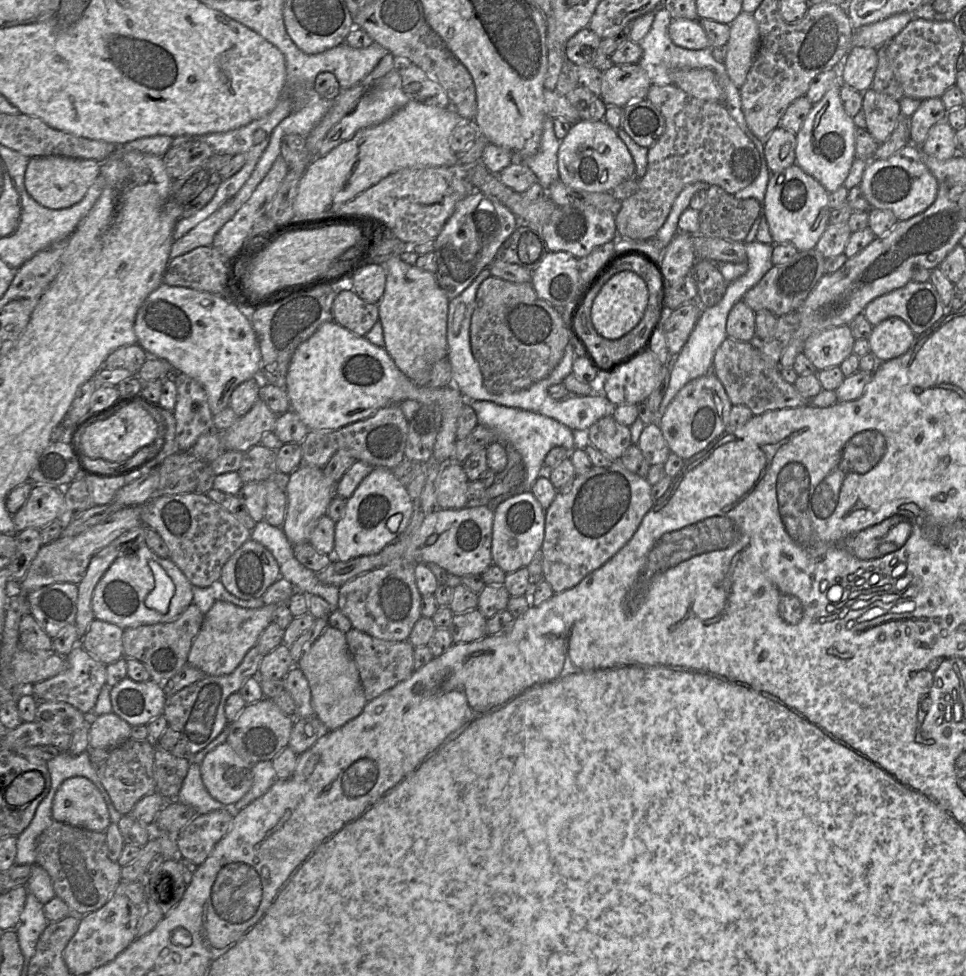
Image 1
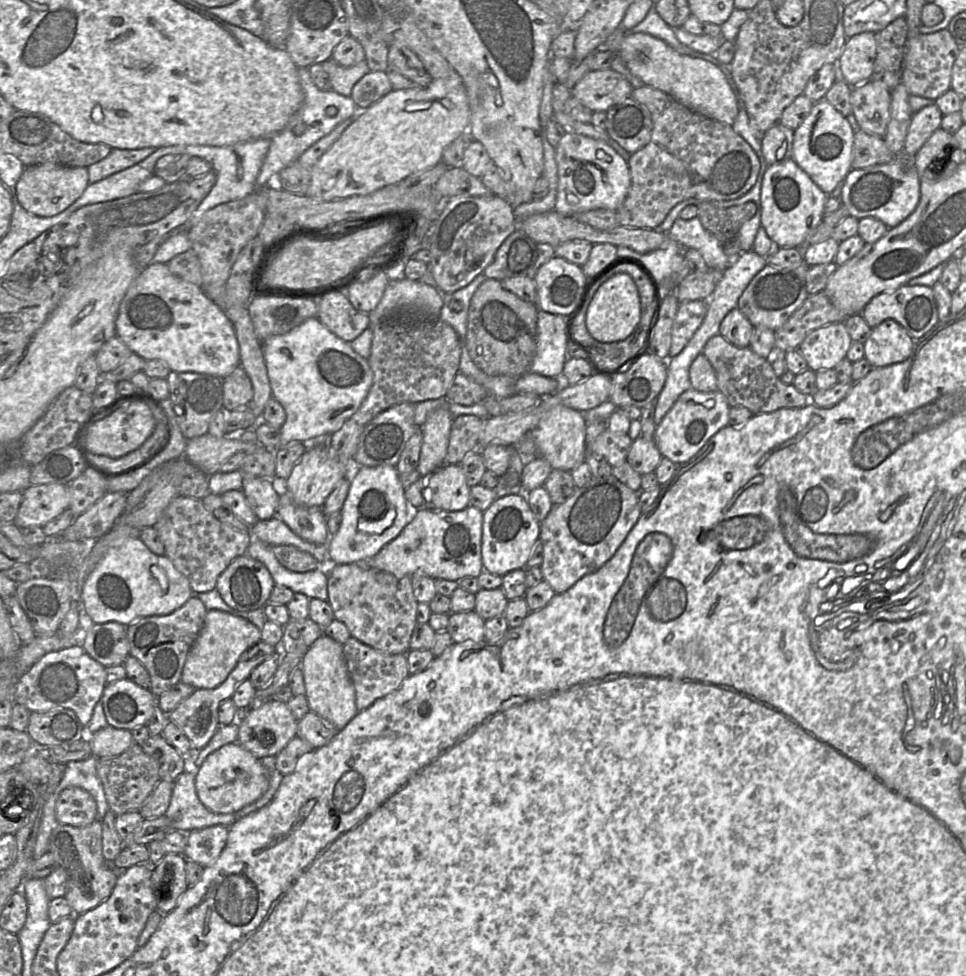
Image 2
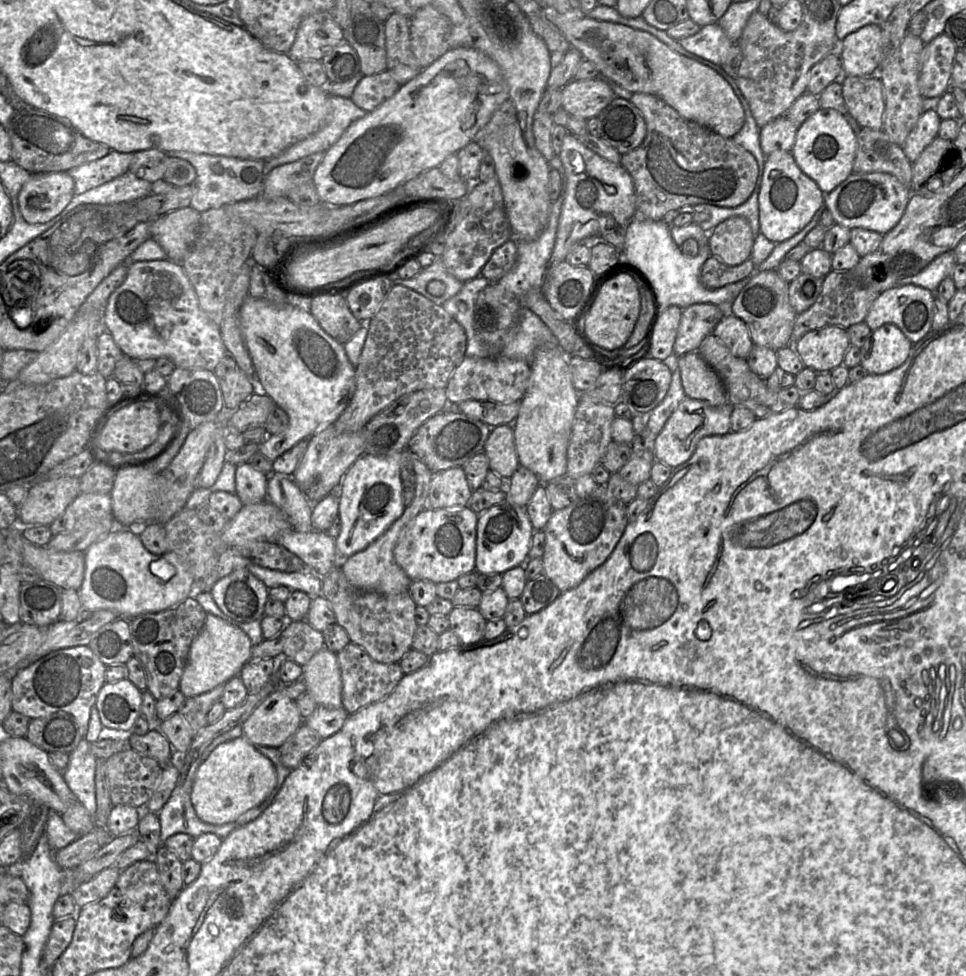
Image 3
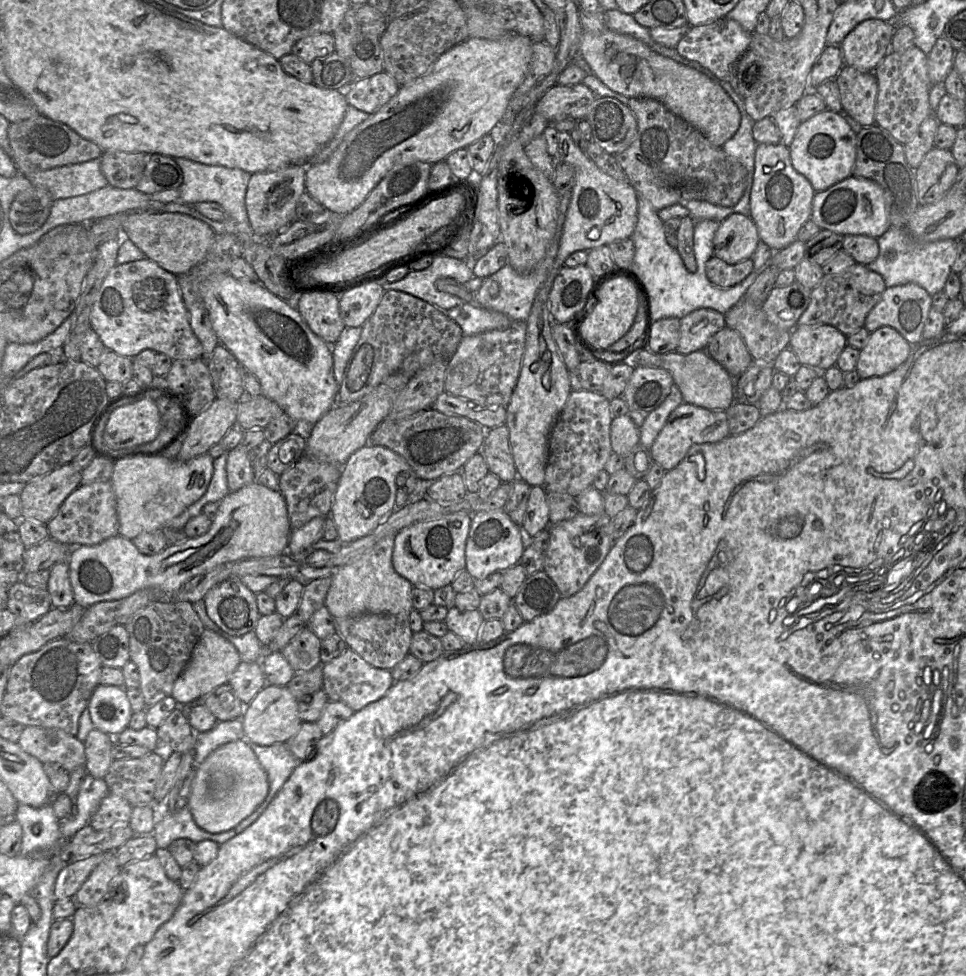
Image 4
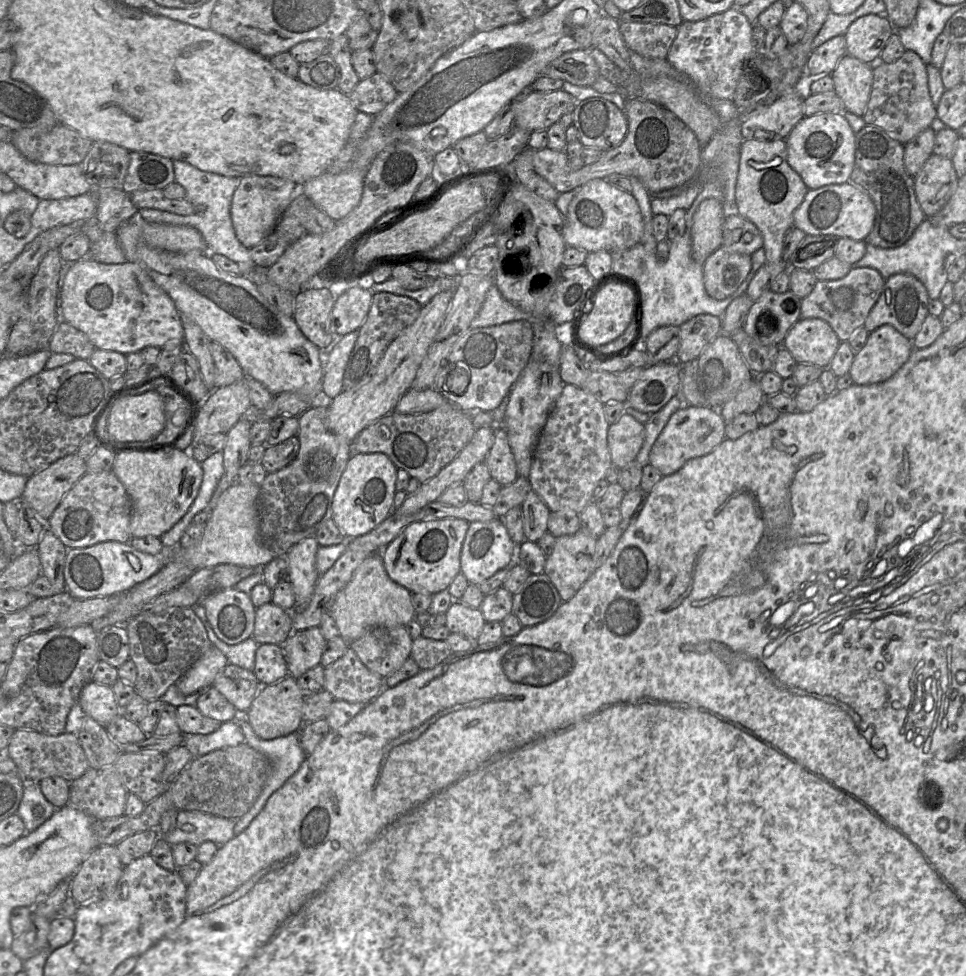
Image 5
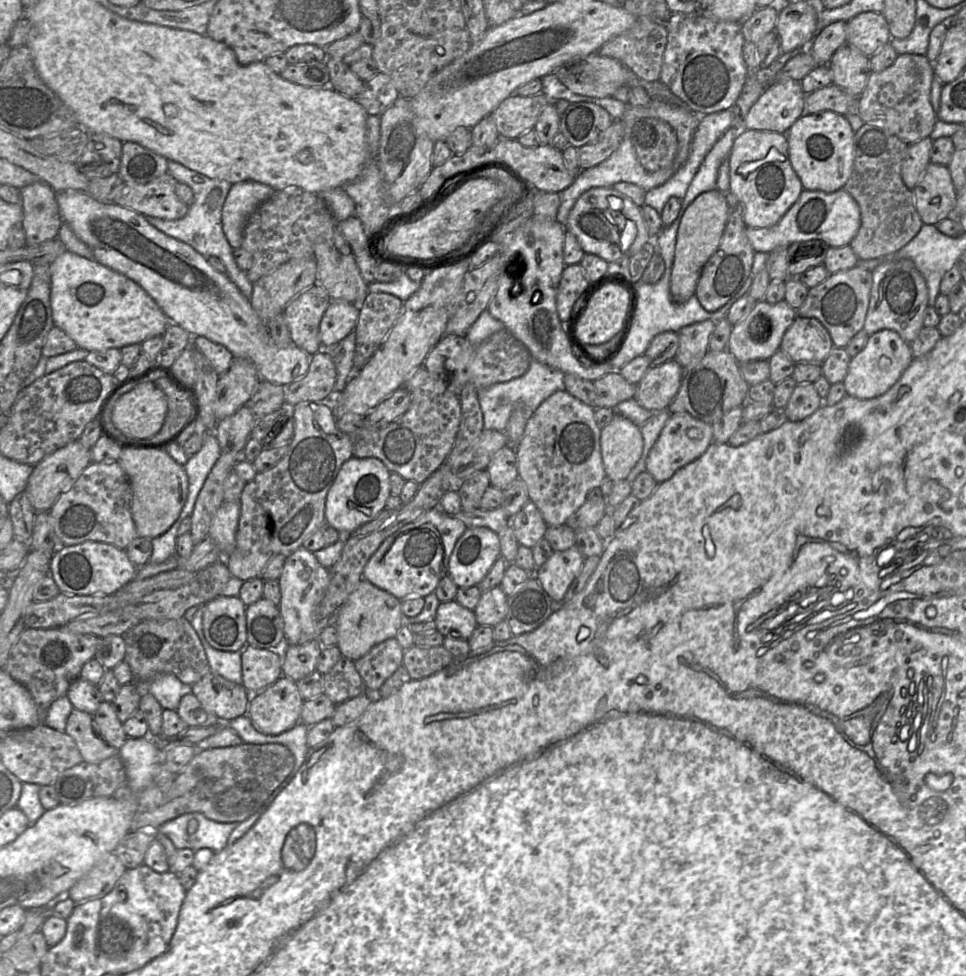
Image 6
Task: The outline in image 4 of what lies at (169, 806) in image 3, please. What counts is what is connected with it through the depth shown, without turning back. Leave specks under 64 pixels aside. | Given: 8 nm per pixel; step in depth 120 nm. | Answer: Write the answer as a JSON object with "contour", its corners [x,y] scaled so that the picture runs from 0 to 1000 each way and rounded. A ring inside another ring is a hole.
{"contour":[[[172,817],[166,823],[167,834],[163,836],[158,851],[164,869],[175,869],[179,862],[187,859],[196,860],[202,865],[210,861],[219,861],[229,866],[244,856],[243,849],[217,853],[203,844],[195,826],[183,832],[176,832],[173,831]]]}

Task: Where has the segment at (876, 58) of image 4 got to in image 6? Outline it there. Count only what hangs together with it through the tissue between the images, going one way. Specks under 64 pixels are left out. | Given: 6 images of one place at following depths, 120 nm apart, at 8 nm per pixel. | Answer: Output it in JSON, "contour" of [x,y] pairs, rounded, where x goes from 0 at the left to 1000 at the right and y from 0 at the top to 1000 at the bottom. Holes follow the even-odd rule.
{"contour":[[[892,12],[877,23],[876,45],[898,58],[921,43],[921,38],[918,22],[912,12]]]}

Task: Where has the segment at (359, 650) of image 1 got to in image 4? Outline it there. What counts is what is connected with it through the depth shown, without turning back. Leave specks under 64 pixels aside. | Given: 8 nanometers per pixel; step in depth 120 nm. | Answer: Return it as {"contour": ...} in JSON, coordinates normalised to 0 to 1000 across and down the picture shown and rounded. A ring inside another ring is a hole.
{"contour":[[[360,663],[351,673],[332,680],[332,683],[334,690],[333,706],[339,712],[340,718],[354,719],[366,730],[392,717],[408,700],[404,686],[384,682]]]}

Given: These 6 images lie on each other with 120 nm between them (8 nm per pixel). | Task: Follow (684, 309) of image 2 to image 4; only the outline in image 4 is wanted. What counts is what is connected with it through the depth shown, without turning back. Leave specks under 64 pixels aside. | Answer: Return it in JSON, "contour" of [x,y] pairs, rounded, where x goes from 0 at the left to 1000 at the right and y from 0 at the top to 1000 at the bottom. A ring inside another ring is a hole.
{"contour":[[[725,316],[704,327],[704,346],[700,360],[713,363],[729,360],[735,346],[752,334],[751,322]]]}

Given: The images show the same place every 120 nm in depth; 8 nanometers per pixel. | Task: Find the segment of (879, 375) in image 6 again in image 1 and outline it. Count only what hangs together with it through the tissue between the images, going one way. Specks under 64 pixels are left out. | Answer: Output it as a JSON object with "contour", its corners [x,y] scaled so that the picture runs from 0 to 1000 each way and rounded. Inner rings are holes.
{"contour":[[[920,325],[904,334],[899,347],[901,361],[913,371],[929,367],[942,358],[947,345],[937,329]]]}

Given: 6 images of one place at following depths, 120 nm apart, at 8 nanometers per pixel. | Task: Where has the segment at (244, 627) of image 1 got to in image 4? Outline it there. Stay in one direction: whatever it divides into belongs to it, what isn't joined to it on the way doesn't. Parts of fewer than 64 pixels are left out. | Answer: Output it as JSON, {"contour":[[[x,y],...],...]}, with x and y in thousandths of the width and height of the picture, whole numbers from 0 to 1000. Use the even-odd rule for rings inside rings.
{"contour":[[[212,643],[199,667],[197,676],[183,695],[177,713],[189,724],[209,719],[223,705],[237,699],[248,678],[244,663],[236,655]]]}

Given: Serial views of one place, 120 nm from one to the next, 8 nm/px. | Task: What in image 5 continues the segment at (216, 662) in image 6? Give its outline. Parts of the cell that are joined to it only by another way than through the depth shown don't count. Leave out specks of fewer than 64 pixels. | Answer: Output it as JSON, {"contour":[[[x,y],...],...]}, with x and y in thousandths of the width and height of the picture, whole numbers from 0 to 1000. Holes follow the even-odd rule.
{"contour":[[[202,619],[198,622],[203,629],[203,631],[210,638],[215,655],[218,660],[225,663],[230,669],[234,672],[236,676],[236,680],[245,681],[255,686],[262,688],[264,682],[264,670],[267,664],[267,659],[262,655],[262,653],[258,653],[252,658],[243,661],[238,661],[230,656],[228,656],[225,651],[222,649],[219,642],[217,641],[213,629],[212,624],[209,619]]]}

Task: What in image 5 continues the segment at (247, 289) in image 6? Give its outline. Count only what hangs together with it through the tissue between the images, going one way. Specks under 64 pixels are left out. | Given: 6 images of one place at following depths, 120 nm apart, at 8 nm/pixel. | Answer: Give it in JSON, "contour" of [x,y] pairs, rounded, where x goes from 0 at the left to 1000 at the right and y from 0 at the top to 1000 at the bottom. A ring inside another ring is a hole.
{"contour":[[[179,164],[179,173],[182,188],[193,196],[192,204],[197,206],[203,217],[199,220],[184,220],[164,214],[145,214],[144,221],[151,227],[174,231],[188,231],[204,235],[214,250],[214,260],[229,260],[244,268],[251,278],[251,283],[258,283],[264,276],[259,255],[246,246],[239,225],[238,213],[241,200],[249,182],[235,181],[218,176],[209,175],[194,166]]]}

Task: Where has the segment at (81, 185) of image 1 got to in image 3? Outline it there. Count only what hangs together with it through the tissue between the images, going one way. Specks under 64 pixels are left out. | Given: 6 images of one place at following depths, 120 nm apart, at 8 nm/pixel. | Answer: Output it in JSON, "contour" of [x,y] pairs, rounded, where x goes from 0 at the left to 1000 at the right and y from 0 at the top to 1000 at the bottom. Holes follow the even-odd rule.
{"contour":[[[67,175],[31,178],[18,208],[29,230],[43,230],[64,217],[77,200],[77,184]]]}

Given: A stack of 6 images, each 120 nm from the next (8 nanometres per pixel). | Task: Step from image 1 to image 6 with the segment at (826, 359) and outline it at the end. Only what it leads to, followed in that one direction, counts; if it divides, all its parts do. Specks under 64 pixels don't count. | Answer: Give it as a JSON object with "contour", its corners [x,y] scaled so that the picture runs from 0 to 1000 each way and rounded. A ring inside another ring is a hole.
{"contour":[[[824,324],[811,343],[807,358],[824,373],[850,374],[863,356],[856,337],[844,326]]]}

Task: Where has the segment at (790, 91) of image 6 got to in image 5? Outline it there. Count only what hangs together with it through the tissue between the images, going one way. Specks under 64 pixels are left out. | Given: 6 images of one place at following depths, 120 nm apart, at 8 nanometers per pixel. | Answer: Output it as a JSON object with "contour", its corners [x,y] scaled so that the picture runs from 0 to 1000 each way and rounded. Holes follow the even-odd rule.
{"contour":[[[824,94],[814,95],[797,107],[785,109],[778,116],[768,117],[767,136],[770,143],[781,142],[784,133],[797,134],[814,142],[831,121],[832,102]]]}

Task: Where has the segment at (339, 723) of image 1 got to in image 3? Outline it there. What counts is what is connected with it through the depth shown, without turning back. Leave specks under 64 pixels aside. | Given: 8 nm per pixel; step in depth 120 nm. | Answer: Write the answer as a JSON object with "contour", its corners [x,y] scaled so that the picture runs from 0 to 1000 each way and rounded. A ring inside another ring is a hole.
{"contour":[[[334,664],[315,682],[312,697],[329,723],[353,725],[354,699],[348,669]]]}

